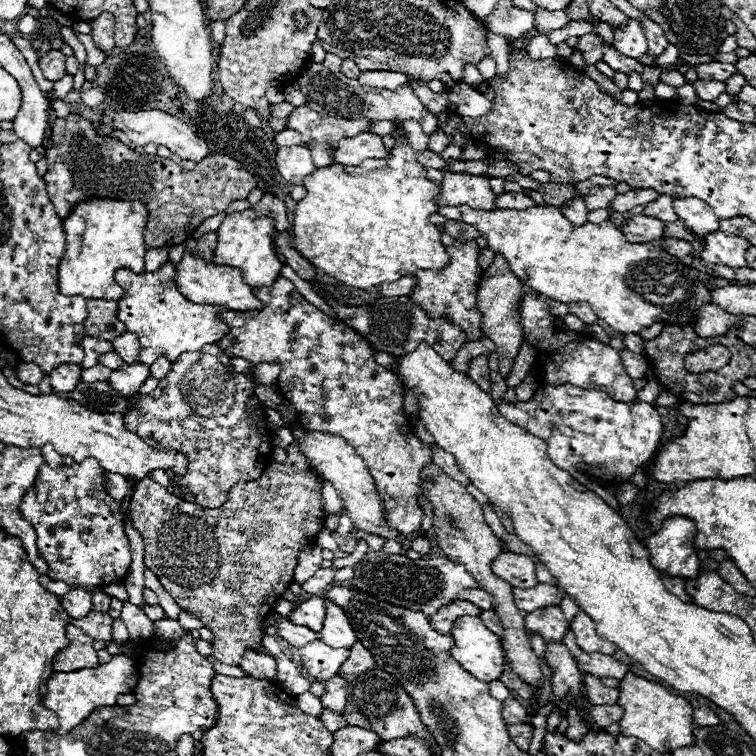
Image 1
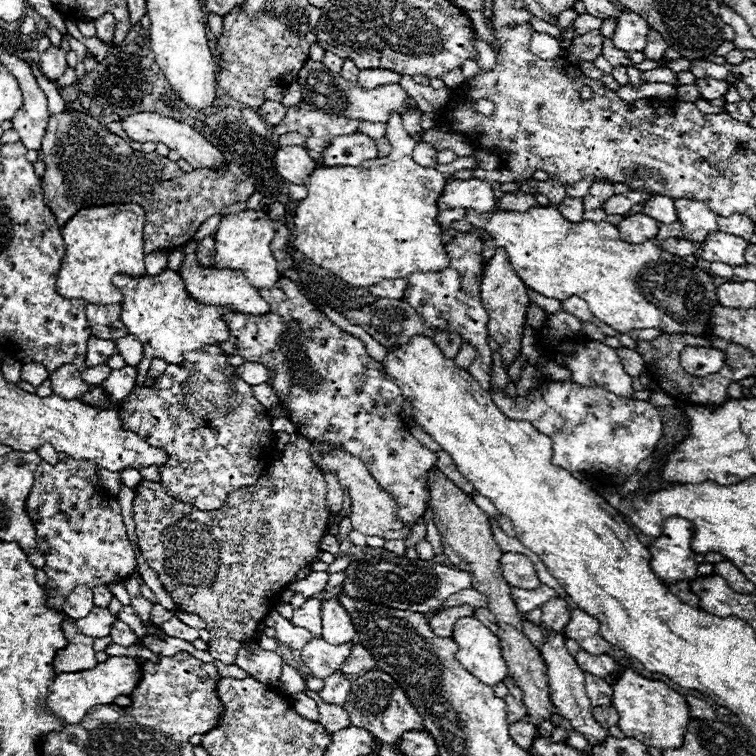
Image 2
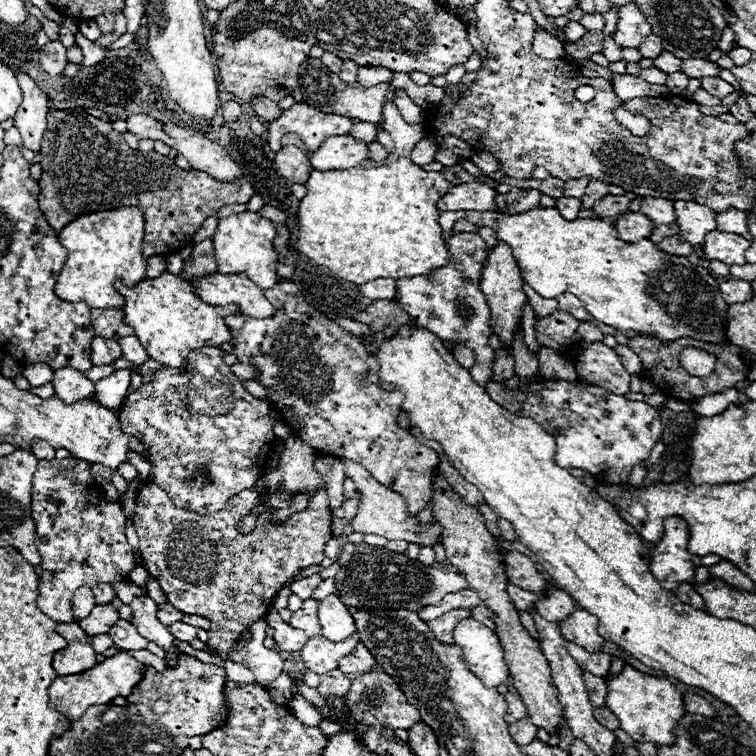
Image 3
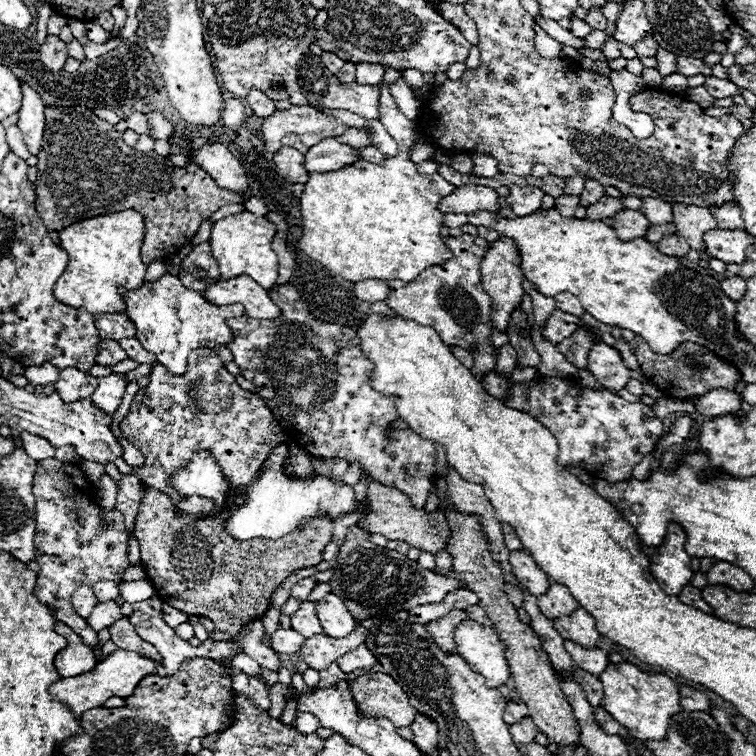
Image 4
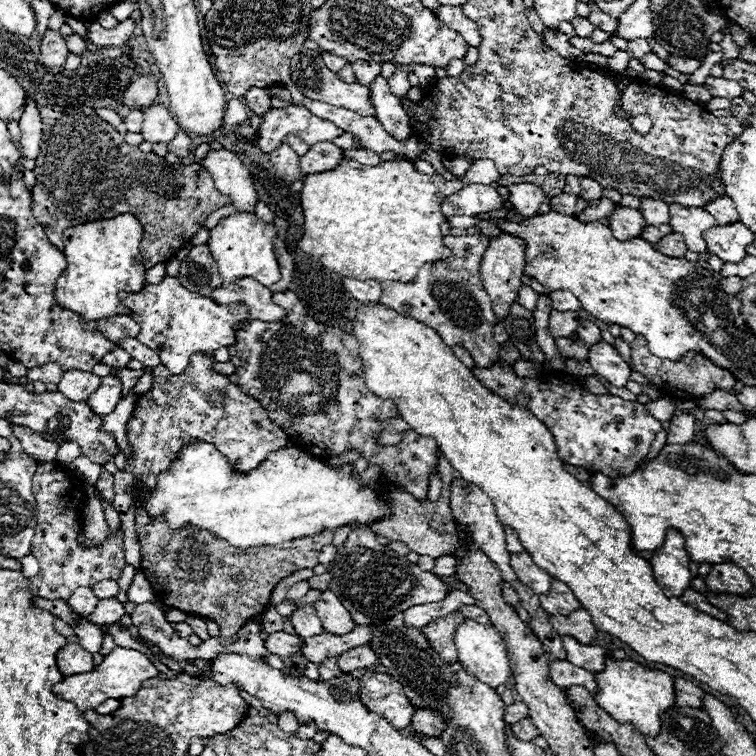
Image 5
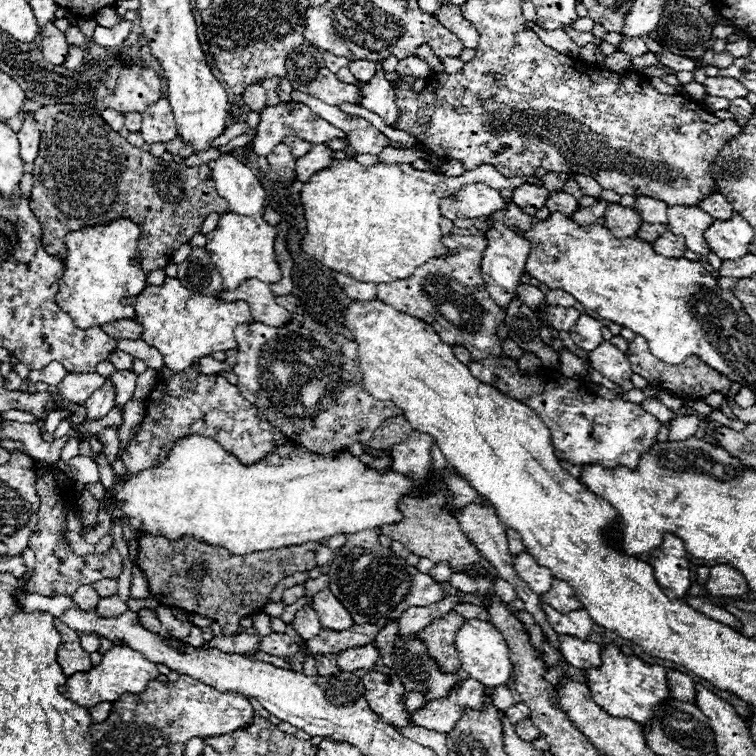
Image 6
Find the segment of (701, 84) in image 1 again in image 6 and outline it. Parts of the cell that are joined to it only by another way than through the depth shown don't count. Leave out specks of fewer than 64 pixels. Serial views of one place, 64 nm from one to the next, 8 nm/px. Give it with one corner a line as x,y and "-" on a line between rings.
714,76
708,78
704,82
704,88
710,96
720,96
726,100
734,100
734,98
746,98
748,90
734,78
722,78
722,76

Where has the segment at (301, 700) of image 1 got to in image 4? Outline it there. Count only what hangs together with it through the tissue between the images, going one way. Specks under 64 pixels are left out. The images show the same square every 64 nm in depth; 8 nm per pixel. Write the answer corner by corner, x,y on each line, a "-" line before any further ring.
306,712
296,714
296,730
300,734
314,734
318,728
320,728
320,724
318,724
316,716
310,716

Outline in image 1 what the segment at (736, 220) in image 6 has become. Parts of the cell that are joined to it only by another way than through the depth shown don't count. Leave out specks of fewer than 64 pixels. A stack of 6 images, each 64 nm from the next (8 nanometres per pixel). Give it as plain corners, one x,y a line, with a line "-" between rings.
712,232
704,238
704,248
700,250
700,258
708,264
724,264
730,268
742,268
746,266
746,248
750,248
750,242
726,234
726,232

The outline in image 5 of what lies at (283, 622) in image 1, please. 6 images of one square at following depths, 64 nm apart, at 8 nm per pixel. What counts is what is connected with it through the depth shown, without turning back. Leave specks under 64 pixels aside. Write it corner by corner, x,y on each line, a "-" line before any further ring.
274,632
274,634
268,634
264,644
266,644
266,650
270,654
292,656
302,648
302,638
296,636
296,634
292,636
292,634
286,634
286,632

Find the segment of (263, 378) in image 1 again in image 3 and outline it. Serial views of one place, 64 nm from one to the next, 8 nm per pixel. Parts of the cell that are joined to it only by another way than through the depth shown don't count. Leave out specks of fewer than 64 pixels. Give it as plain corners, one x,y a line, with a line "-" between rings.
234,364
234,366
230,366
230,368
232,368
232,372
234,372
240,380
256,380
256,376
258,376
258,372
256,372
252,366

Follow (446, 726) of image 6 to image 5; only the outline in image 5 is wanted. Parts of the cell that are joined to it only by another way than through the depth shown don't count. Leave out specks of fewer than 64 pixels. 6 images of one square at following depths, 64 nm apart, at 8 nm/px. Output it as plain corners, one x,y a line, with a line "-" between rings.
416,708
412,716
412,728
426,736
440,736
440,732
446,730
446,720
440,710

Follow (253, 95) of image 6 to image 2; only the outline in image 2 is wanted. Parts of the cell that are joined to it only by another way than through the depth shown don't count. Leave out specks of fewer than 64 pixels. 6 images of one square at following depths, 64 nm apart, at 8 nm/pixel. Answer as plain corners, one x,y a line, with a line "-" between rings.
266,100
260,108
258,108
258,114
264,118
264,122
268,126
276,126
282,122
282,116
286,116
286,110
280,102
274,102
274,100

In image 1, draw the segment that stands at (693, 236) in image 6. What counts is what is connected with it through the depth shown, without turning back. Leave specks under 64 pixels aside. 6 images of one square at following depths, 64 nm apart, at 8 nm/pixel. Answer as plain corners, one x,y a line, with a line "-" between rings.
676,198
674,212
686,224
686,228
690,228
690,232
696,232
700,238
718,230
716,214
706,202
698,198

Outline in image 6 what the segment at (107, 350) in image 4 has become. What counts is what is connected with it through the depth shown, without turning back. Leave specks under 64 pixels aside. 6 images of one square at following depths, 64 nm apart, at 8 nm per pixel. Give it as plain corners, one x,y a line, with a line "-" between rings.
112,352
112,354
108,356
108,360
110,360
118,370
132,370
132,362
134,362
134,358
132,358
130,354
126,354
126,352

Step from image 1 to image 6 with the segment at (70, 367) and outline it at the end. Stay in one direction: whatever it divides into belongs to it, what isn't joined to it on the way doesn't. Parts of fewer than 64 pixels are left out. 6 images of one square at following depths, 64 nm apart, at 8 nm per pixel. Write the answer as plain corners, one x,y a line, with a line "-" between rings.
66,374
62,384
58,384
60,396
74,402
84,404
92,392
96,392
104,384
104,378
94,374

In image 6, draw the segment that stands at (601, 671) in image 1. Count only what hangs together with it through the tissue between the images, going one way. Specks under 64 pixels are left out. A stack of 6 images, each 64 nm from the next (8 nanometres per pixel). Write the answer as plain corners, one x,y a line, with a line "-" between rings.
559,635
559,650
562,656
576,668
588,670
598,668
600,660
600,646
596,642
584,642
580,638
568,635

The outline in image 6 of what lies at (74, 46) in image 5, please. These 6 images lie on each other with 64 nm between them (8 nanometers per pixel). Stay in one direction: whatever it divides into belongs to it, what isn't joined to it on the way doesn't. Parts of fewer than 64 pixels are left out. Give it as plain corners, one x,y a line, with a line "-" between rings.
70,26
64,34
66,34
66,40
68,40
68,44
70,44
70,46
84,48
84,44
86,44
86,36
80,32
80,28
78,28
78,26

